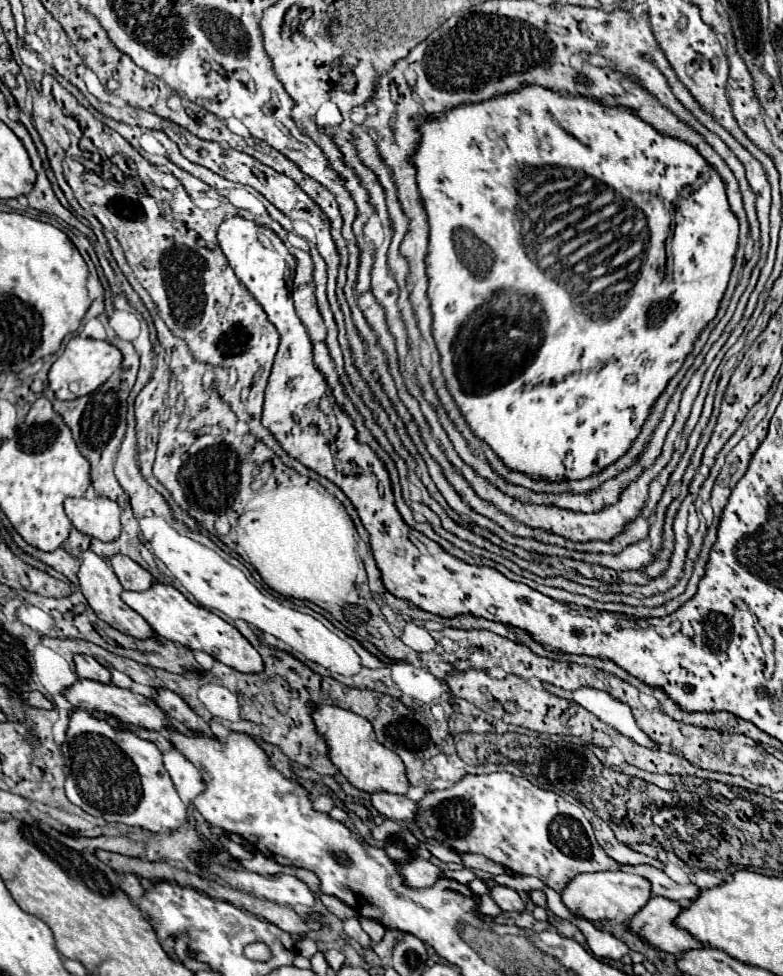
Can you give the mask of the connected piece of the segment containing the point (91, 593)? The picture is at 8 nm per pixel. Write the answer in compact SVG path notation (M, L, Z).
M86 549L82 553L82 565L80 565L80 571L78 571L78 579L80 579L80 591L84 593L88 605L94 609L94 613L106 621L108 625L112 625L114 629L122 631L122 633L128 633L132 637L152 637L154 631L152 627L148 625L148 621L138 615L134 609L130 609L122 599L120 599L120 593L124 591L116 573L112 573L112 567L106 563L106 559L98 557L92 549Z

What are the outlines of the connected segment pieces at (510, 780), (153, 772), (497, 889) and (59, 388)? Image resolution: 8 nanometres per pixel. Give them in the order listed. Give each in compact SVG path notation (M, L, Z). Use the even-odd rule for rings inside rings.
M506 771L468 775L450 789L426 793L426 799L420 801L420 817L416 817L416 823L426 839L438 837L442 839L442 845L452 847L454 851L482 853L492 861L502 863L512 873L538 877L546 887L558 893L580 873L624 869L648 877L652 889L672 901L692 903L700 895L698 885L678 885L652 865L616 865L616 861L612 861L598 845L590 821L576 803L570 803L552 791L538 789L528 779L514 777Z
M78 709L70 715L70 725L68 725L68 737L64 741L64 755L70 761L70 773L66 777L66 797L78 805L82 811L102 817L104 821L112 823L124 823L132 827L142 827L152 833L168 833L178 829L188 821L188 807L180 801L172 779L168 771L164 769L162 763L162 753L158 747L150 741L144 741L136 737L132 731L122 731L118 729L118 723L114 717L98 717L94 713L88 713L84 709Z
M494 885L490 891L492 891L494 901L500 905L502 911L524 911L526 909L526 903L522 901L522 897L514 889Z
M72 337L64 349L64 353L56 359L56 363L50 369L48 381L50 389L56 393L58 399L76 399L82 395L88 395L96 391L122 363L122 353L118 347L114 347L108 341L98 339L84 339L84 337Z

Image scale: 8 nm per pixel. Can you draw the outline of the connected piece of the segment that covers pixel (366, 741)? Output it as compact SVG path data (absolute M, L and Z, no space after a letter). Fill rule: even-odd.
M322 705L320 709L314 711L314 723L316 723L318 733L322 733L330 745L332 763L354 787L368 793L386 791L386 793L406 795L410 783L406 779L404 763L396 753L392 753L390 749L384 749L384 745L376 741L370 721L366 721L364 717L352 711L346 711L334 705Z

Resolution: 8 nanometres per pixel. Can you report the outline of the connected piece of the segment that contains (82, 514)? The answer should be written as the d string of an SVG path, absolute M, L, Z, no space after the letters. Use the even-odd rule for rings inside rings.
M68 497L64 501L64 509L72 521L72 525L100 541L114 541L120 535L120 507L116 501L108 497Z

